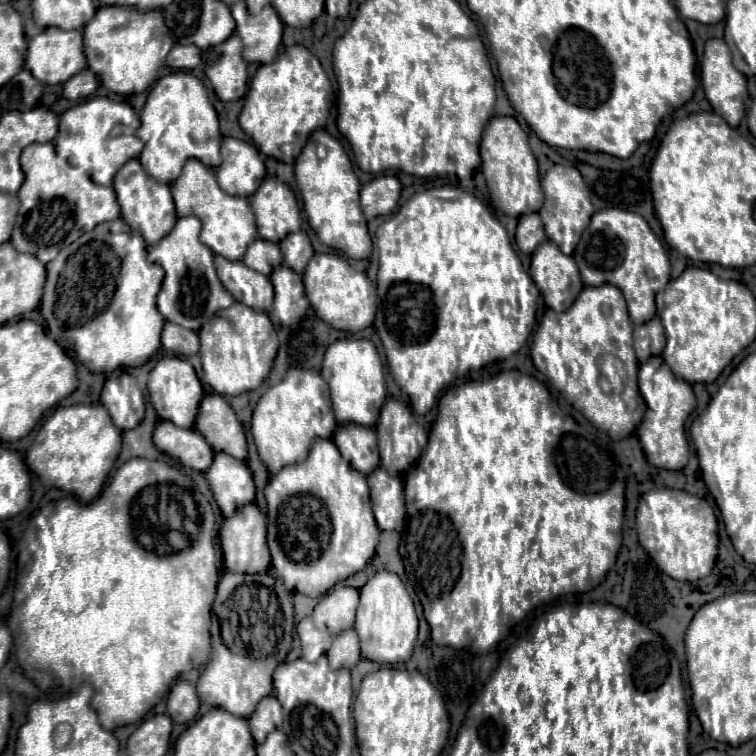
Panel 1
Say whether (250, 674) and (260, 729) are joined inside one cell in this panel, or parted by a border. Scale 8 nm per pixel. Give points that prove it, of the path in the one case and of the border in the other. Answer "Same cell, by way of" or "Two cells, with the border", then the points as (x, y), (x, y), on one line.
Two cells, with the border (248, 719), (255, 712), (256, 706), (259, 704), (259, 701), (262, 701), (265, 697), (271, 695)

